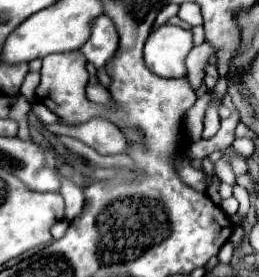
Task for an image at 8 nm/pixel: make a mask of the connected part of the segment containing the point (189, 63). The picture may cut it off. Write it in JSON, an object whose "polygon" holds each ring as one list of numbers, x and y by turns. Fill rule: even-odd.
{"polygon":[[202,43,200,47,194,47,188,57,186,57,186,79,190,81,192,89,196,91,202,85,202,77,204,77,204,67,208,63,208,57,214,55,214,49,208,43]]}

